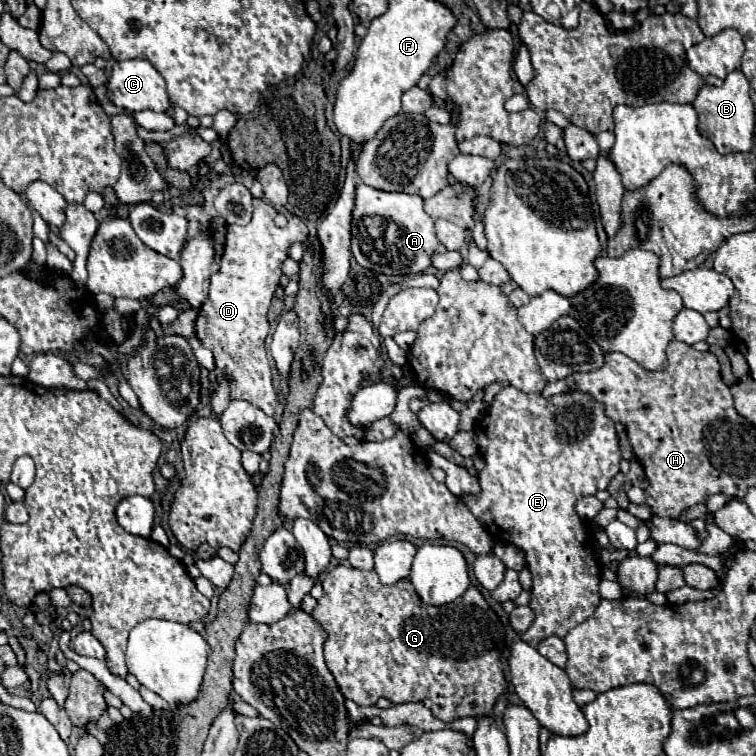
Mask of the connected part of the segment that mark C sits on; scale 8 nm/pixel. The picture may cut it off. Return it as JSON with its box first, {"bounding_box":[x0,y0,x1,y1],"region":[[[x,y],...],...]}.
{"bounding_box":[107,59,171,111],"region":[[[145,59],[115,61],[107,85],[107,95],[117,107],[129,111],[167,111],[171,107],[165,79]]]}

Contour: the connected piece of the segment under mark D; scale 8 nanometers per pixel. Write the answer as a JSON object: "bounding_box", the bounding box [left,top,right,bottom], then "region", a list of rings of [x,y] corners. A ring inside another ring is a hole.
{"bounding_box":[197,199,307,415],"region":[[[253,199],[253,219],[243,227],[227,227],[225,253],[219,271],[211,275],[209,297],[197,317],[197,337],[217,359],[217,367],[211,371],[213,387],[219,385],[221,373],[225,371],[231,383],[231,399],[255,403],[265,415],[273,415],[277,405],[265,351],[265,337],[269,335],[267,311],[283,275],[281,263],[289,257],[289,247],[295,241],[301,243],[307,239],[307,225],[299,217],[291,217],[285,227],[277,227],[273,223],[275,215],[277,209],[271,203]]]}

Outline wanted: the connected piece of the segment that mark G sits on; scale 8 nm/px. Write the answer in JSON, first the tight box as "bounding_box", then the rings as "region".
{"bounding_box":[313,565,507,723],"region":[[[337,565],[321,581],[325,595],[313,609],[313,617],[327,631],[325,661],[339,683],[341,693],[357,705],[375,705],[379,697],[391,703],[419,701],[433,717],[449,723],[461,717],[489,715],[497,697],[505,691],[507,681],[501,669],[501,649],[505,645],[505,627],[489,607],[477,587],[469,587],[455,603],[431,607],[419,599],[409,579],[393,585],[379,583],[375,571]]]}

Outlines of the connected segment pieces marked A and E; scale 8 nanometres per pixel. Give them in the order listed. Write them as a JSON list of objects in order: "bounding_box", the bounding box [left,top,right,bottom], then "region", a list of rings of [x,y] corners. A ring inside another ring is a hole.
[{"bounding_box":[351,183,439,275],"region":[[[359,183],[351,225],[351,253],[361,267],[383,275],[417,275],[431,267],[431,257],[435,255],[439,241],[433,219],[425,213],[419,195],[385,193]]]},{"bounding_box":[461,387,621,647],"region":[[[505,387],[501,389],[493,403],[489,405],[489,413],[481,419],[481,423],[475,427],[475,435],[477,435],[477,445],[479,445],[479,453],[485,459],[485,469],[479,473],[479,485],[481,485],[481,495],[465,495],[461,497],[461,501],[471,509],[471,513],[477,517],[477,521],[487,529],[490,535],[494,536],[495,541],[506,541],[517,545],[519,549],[525,551],[525,559],[527,559],[527,567],[533,575],[533,587],[531,587],[531,603],[529,607],[535,611],[535,621],[533,625],[521,635],[521,639],[525,643],[529,643],[531,647],[537,647],[541,639],[549,637],[549,635],[557,635],[557,637],[565,637],[569,633],[569,629],[573,629],[575,625],[583,623],[585,619],[589,619],[595,611],[595,607],[601,601],[599,595],[599,581],[601,581],[601,561],[595,549],[595,539],[591,535],[591,531],[585,527],[583,519],[575,513],[575,501],[581,499],[583,495],[595,495],[598,491],[603,491],[609,484],[609,479],[613,479],[619,473],[619,461],[621,461],[621,451],[619,451],[619,435],[615,431],[615,423],[607,417],[603,403],[591,399],[591,395],[573,389],[567,393],[559,393],[553,397],[543,397],[541,393],[523,393],[515,387]]]}]

